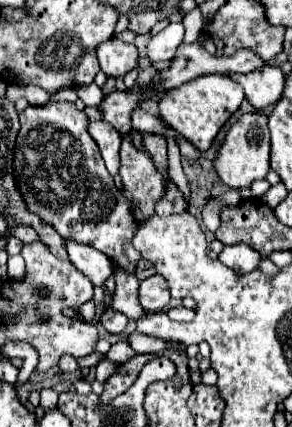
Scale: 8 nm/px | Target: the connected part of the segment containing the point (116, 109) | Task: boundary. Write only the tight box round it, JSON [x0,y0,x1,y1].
[99,91,151,133]

